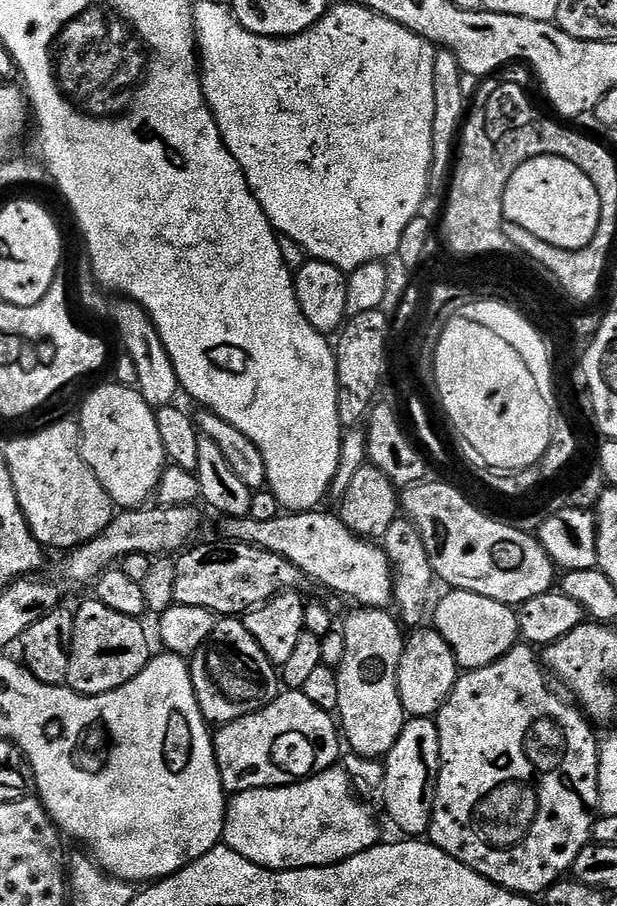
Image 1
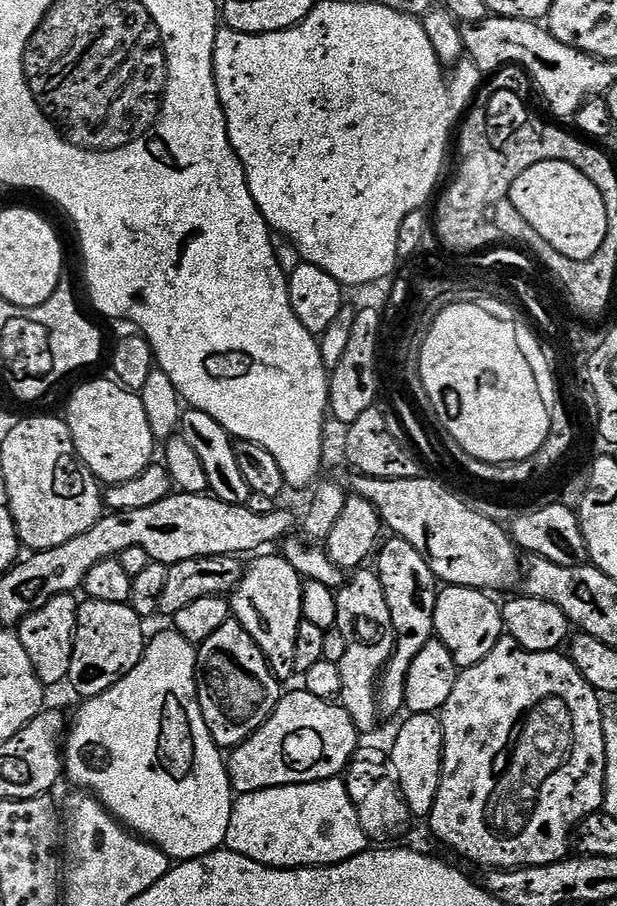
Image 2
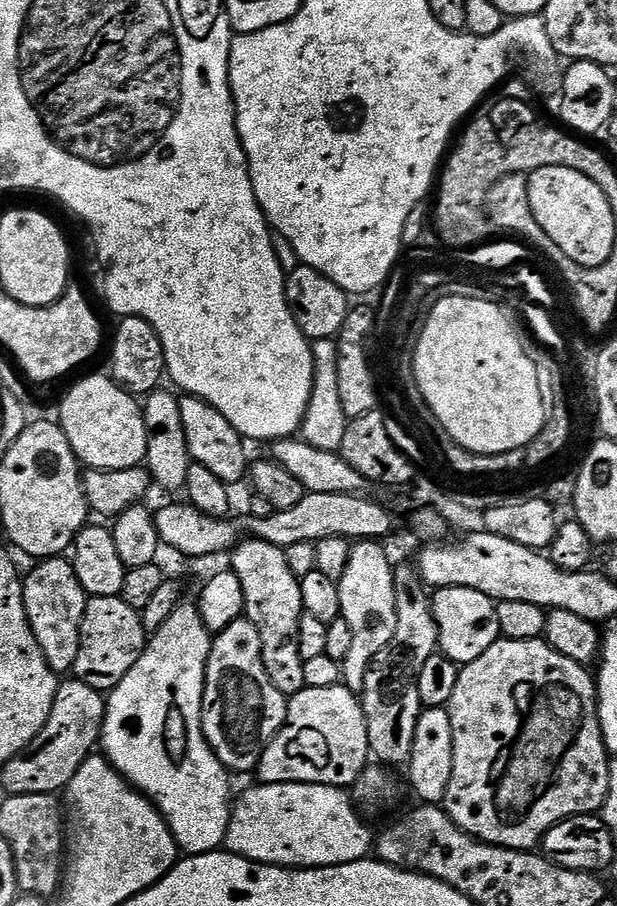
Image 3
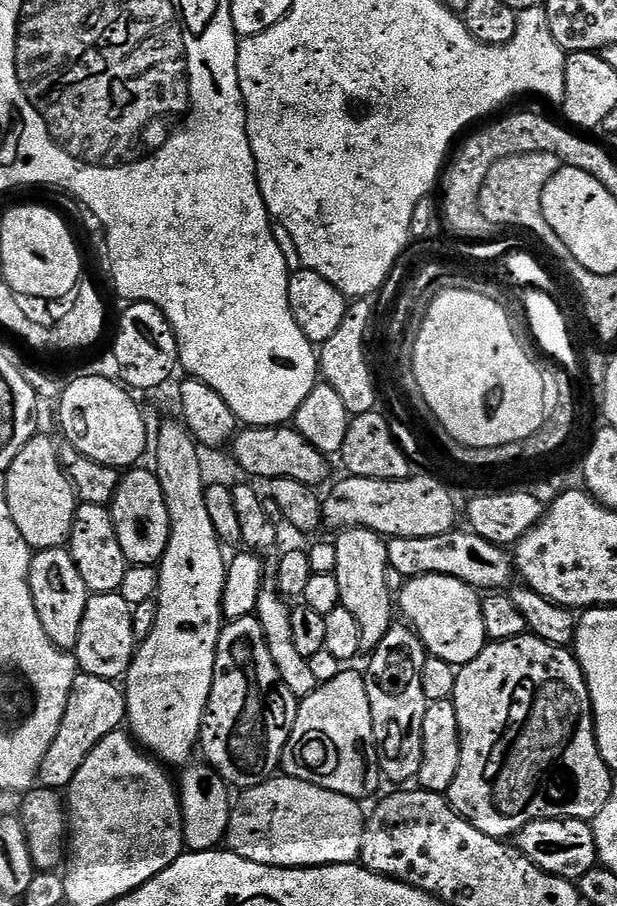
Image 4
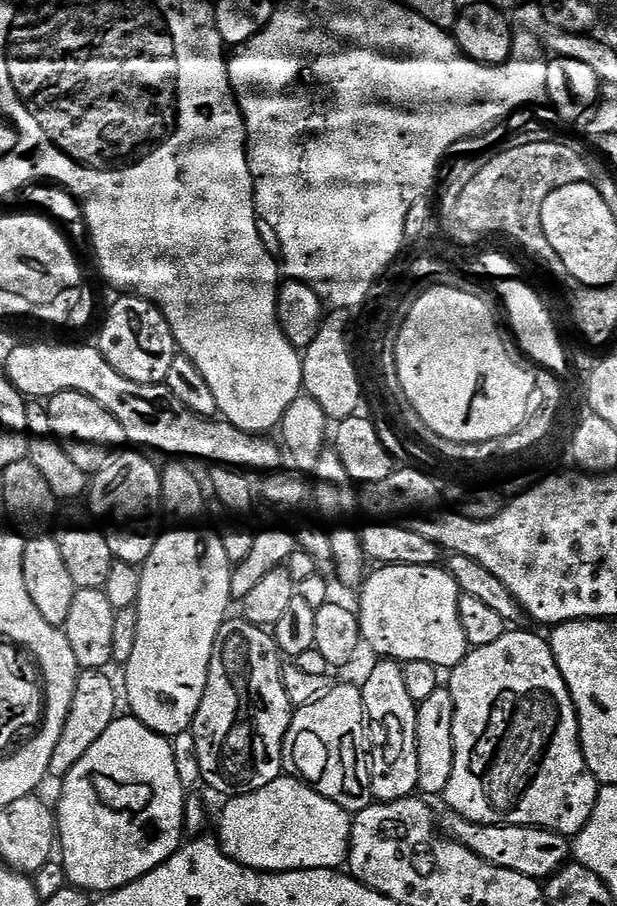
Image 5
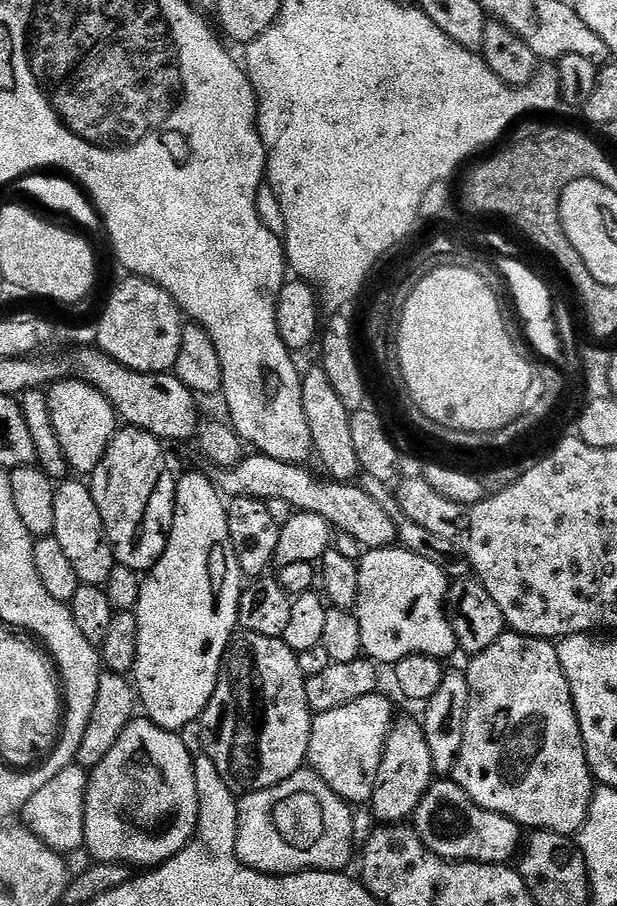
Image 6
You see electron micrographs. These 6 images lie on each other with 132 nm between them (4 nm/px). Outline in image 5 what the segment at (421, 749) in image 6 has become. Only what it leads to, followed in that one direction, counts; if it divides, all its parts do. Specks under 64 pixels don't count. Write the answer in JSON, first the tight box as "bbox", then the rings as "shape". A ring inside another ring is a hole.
{"bbox":[362,658,420,802],"shape":[[[387,658],[381,659],[379,663],[369,674],[368,681],[362,684],[364,710],[367,719],[374,725],[370,732],[372,795],[380,802],[407,800],[420,787],[416,717],[418,704],[406,688],[403,667],[397,661]]]}

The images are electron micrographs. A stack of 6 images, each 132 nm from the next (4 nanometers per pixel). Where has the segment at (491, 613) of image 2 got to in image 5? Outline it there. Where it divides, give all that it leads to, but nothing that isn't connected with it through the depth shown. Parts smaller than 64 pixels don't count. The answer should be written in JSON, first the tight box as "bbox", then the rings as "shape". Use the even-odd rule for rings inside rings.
{"bbox":[358,564,470,670],"shape":[[[386,564],[367,577],[362,585],[358,619],[363,639],[377,652],[377,657],[397,662],[430,662],[441,670],[456,668],[470,651],[468,635],[460,617],[462,593],[460,586],[447,567],[402,566]]]}

